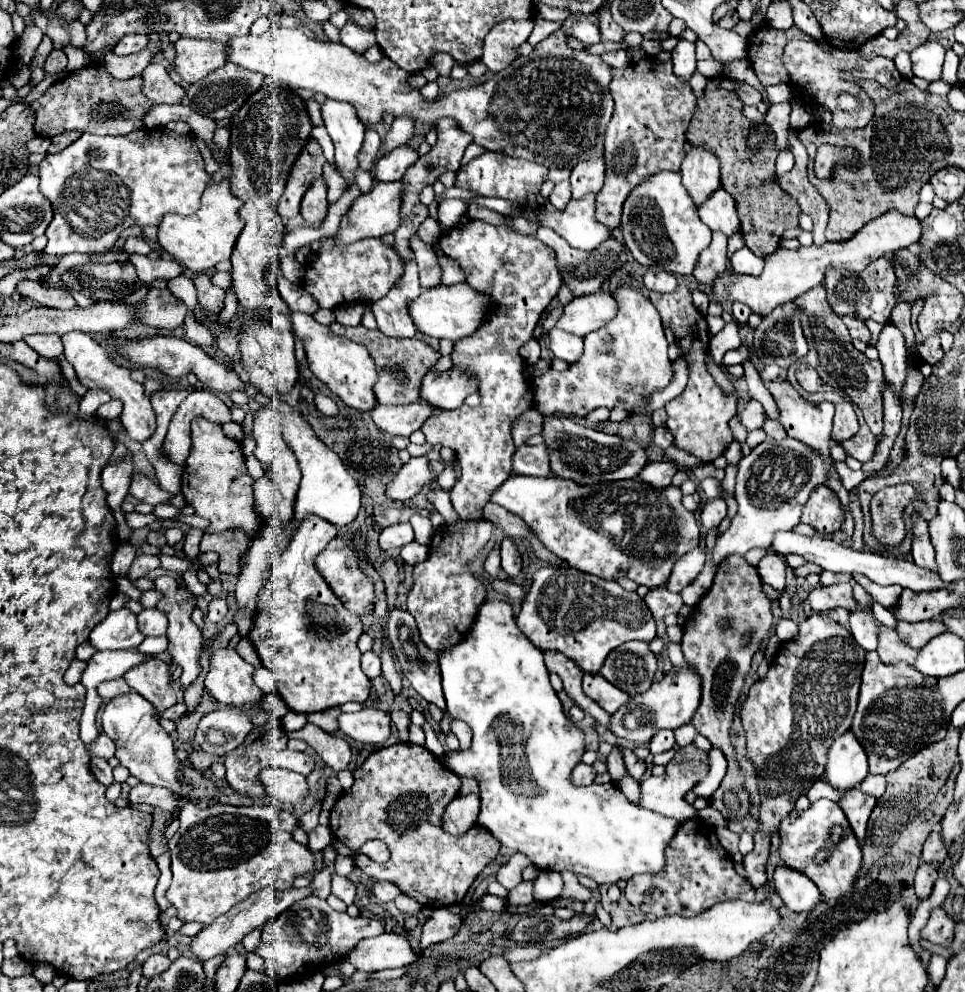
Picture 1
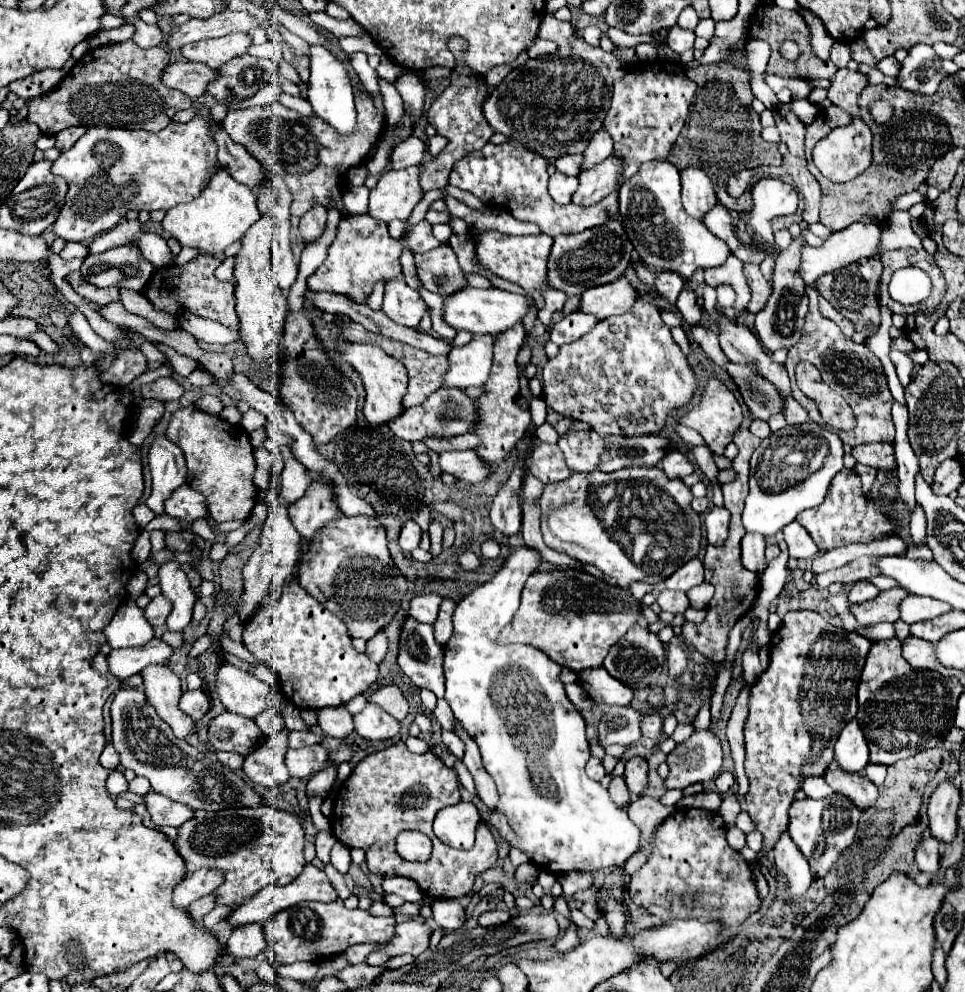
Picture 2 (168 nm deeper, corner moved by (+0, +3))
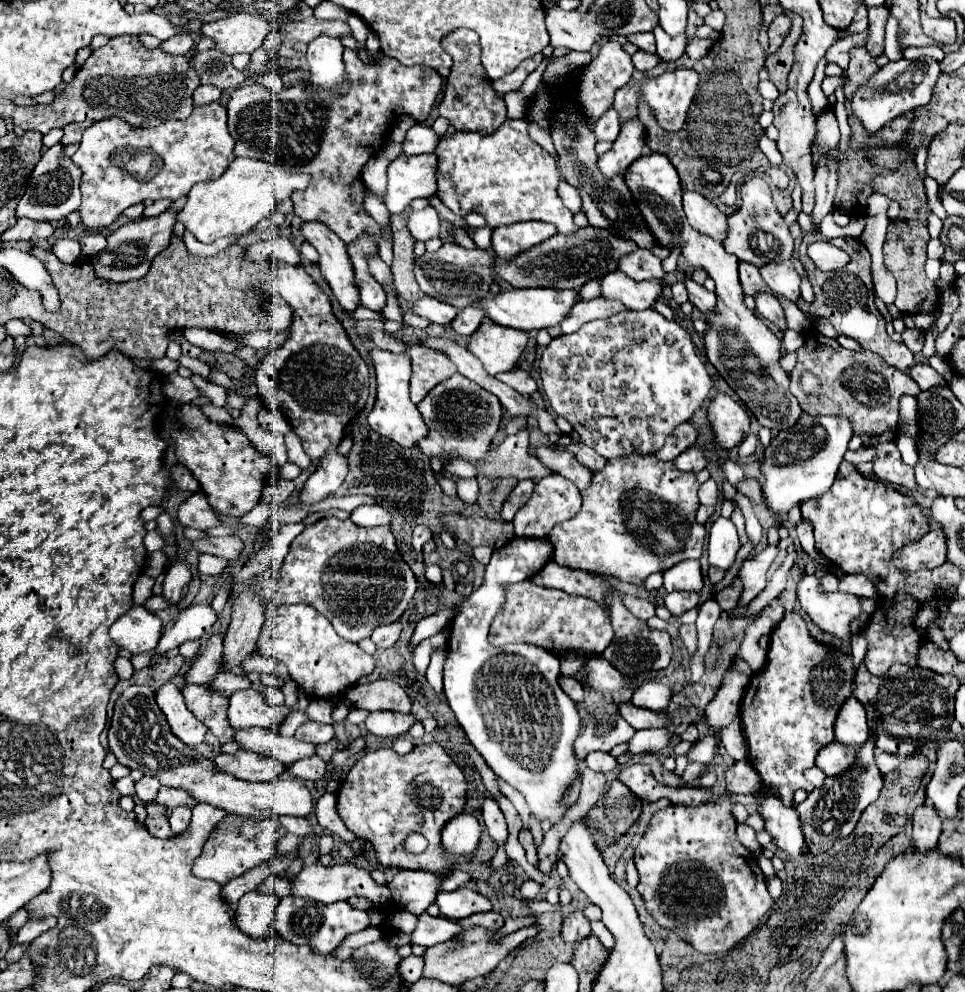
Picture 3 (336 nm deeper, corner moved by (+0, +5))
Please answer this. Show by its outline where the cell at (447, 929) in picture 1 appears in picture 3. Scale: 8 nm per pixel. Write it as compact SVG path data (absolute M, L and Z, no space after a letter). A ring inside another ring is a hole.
M457 888L453 892L441 892L441 894L437 894L435 904L439 906L441 916L451 918L451 920L459 920L459 918L467 918L467 916L477 914L477 912L492 910L491 902L485 896L481 896L479 892L473 892L469 888Z

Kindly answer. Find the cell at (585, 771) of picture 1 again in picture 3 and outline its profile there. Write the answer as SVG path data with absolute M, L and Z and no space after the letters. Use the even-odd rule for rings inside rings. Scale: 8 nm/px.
M591 752L587 758L585 758L585 764L595 770L595 772L611 772L613 768L617 768L617 760L607 754L607 752Z

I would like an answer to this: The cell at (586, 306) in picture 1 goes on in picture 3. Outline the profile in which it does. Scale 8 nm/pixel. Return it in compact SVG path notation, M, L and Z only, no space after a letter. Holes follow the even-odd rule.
M615 270L601 280L601 298L619 300L627 310L643 310L651 308L651 304L661 294L659 280L635 282L627 274Z

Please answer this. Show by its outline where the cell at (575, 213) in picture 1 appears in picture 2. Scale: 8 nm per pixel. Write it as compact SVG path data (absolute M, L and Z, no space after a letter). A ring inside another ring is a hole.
M615 156L591 166L579 174L579 190L573 196L573 203L583 206L595 205L605 196L617 190L617 176L623 174L623 162Z

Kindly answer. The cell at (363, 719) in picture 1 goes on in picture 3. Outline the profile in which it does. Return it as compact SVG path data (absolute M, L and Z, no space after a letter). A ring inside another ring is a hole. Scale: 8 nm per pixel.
M379 710L379 712L369 712L367 714L365 726L375 736L381 736L381 738L399 738L399 736L407 734L407 730L411 728L413 722L415 722L413 714Z

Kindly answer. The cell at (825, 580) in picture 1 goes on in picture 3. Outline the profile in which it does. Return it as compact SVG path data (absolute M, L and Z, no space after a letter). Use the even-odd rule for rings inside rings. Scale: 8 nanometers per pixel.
M931 530L915 544L909 544L903 550L899 550L891 560L891 564L903 572L915 572L921 568L933 570L943 562L945 562L945 540L941 530Z

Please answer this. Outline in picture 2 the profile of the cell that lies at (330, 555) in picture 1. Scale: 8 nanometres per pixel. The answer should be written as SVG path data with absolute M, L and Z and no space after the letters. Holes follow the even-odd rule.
M337 514L337 518L333 518L321 530L317 530L315 536L311 538L309 550L299 560L297 580L307 590L307 594L311 594L317 602L327 606L327 610L331 610L335 616L339 616L345 622L347 634L351 638L363 638L363 640L369 640L393 620L395 612L399 610L407 594L407 580L401 574L401 570L395 566L389 554L383 524L377 518L371 520L363 516L349 518L349 516Z

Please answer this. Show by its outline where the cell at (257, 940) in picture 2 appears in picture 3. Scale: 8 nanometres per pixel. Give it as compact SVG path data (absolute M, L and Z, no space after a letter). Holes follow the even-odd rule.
M247 892L245 896L239 898L233 920L235 926L243 934L249 934L253 940L263 940L267 936L267 930L271 928L279 900L273 892L271 894Z

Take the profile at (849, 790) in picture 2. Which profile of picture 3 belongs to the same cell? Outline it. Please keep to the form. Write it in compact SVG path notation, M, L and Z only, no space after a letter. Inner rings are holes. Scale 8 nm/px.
M831 742L829 746L825 746L819 756L817 756L817 768L821 768L827 776L835 778L845 774L847 770L851 770L855 766L855 748L843 746L839 742Z

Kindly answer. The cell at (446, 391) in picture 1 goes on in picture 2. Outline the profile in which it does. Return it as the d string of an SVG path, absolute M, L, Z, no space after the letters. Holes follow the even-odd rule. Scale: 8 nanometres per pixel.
M475 336L465 346L457 346L449 352L449 370L445 374L447 388L483 386L489 378L493 362L495 336Z

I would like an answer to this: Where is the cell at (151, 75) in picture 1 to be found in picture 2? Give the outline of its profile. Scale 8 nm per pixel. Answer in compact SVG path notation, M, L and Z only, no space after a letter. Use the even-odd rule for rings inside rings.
M175 62L163 72L163 82L169 88L177 88L189 98L199 98L207 92L207 84L219 76L219 70L209 68L203 62Z

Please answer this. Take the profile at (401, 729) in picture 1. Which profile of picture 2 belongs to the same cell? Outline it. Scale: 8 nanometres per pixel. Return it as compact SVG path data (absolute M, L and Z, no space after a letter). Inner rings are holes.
M395 684L381 686L367 700L373 702L373 704L377 704L377 706L381 706L385 712L389 712L397 720L403 720L407 716L407 712L409 712L409 702L405 700L403 692Z

